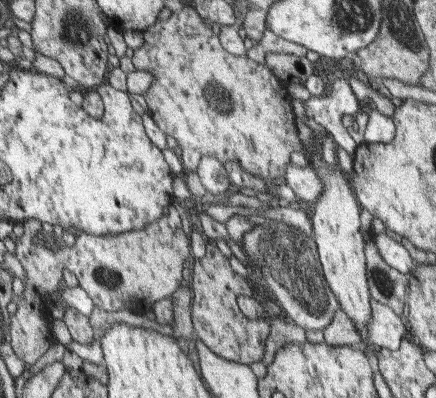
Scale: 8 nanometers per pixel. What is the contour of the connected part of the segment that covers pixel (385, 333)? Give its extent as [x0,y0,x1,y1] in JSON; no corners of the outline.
[368,299,408,351]

